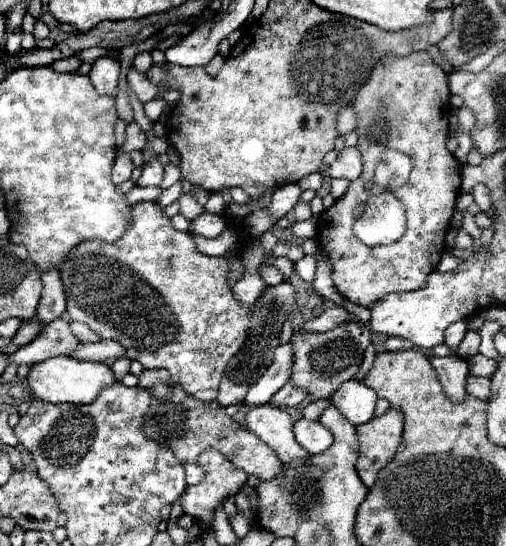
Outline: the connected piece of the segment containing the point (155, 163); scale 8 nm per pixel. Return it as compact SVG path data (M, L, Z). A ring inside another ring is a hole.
M155 158L143 166L143 174L139 178L139 186L159 186L163 180L163 164Z

